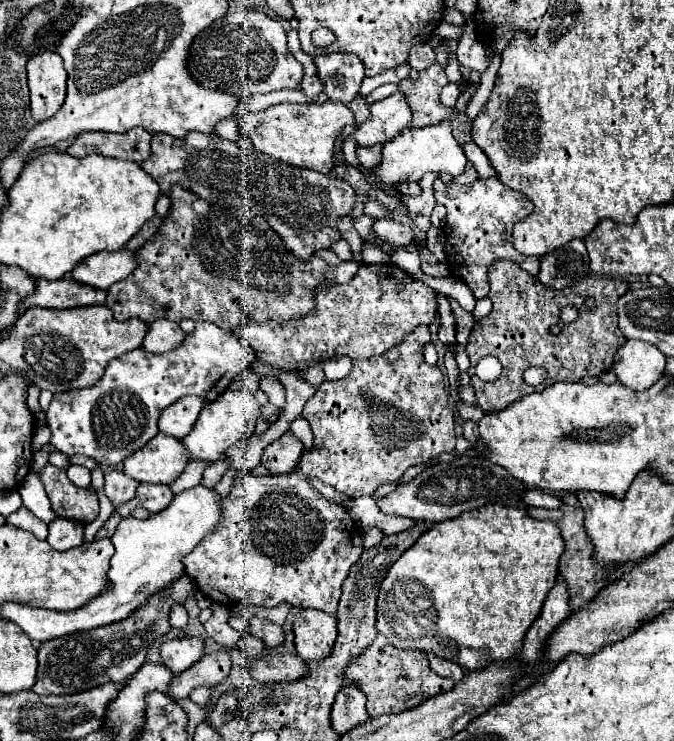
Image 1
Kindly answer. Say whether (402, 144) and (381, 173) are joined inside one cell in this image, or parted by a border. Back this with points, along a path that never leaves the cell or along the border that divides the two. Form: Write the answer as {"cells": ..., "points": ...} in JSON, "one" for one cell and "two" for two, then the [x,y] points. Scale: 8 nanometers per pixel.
{"cells":"one","points":[[395,155]]}

